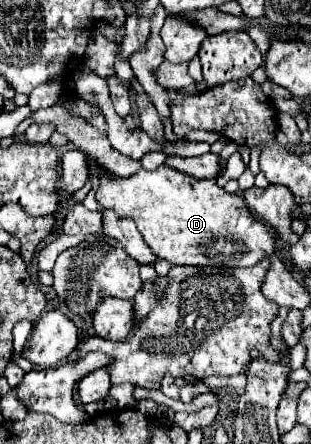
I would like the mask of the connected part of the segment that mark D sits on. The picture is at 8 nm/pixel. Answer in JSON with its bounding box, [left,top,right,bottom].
[97,165,275,267]

